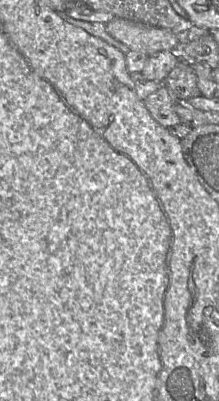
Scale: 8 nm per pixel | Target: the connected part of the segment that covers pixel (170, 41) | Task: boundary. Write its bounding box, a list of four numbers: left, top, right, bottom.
[106,18,180,56]

